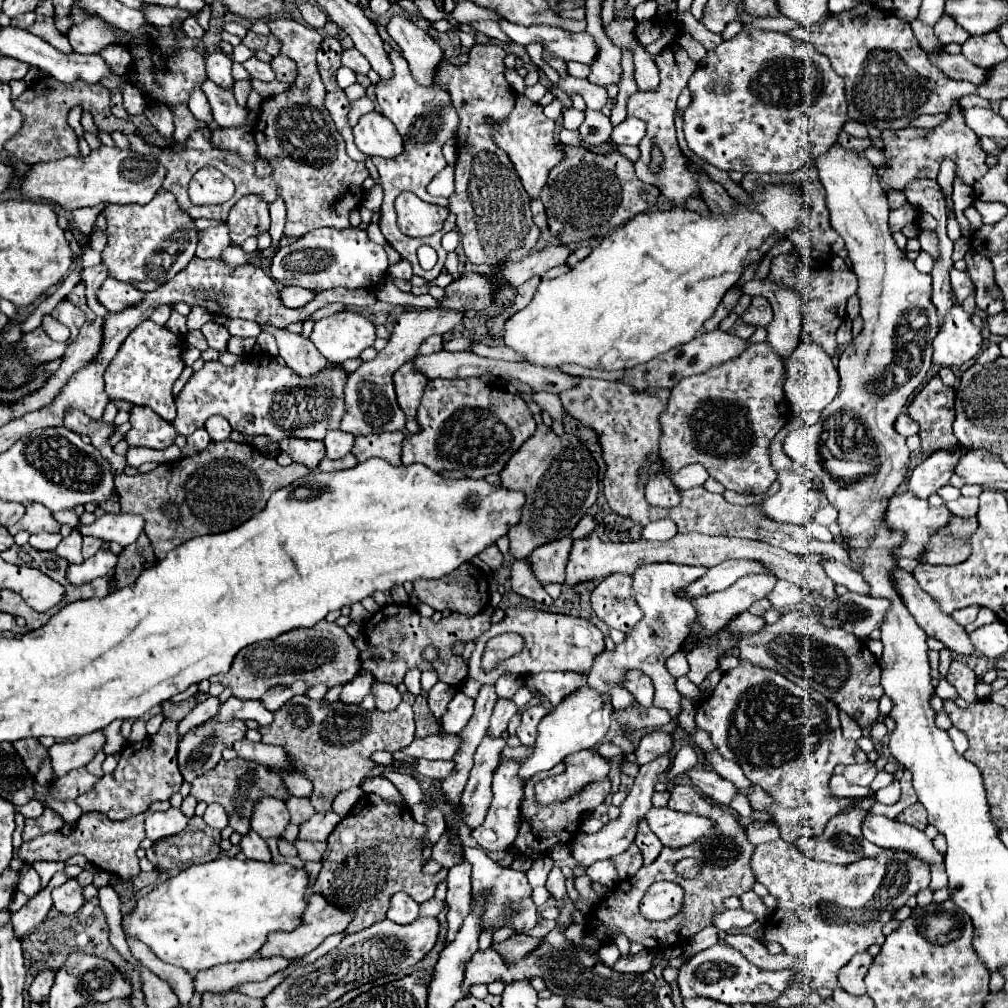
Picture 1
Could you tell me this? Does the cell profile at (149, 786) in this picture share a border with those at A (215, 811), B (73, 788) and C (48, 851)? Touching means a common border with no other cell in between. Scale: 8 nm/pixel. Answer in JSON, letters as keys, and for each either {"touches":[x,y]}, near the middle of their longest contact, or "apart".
{"A":"apart","B":{"touches":[87,791]},"C":{"touches":[113,819]}}

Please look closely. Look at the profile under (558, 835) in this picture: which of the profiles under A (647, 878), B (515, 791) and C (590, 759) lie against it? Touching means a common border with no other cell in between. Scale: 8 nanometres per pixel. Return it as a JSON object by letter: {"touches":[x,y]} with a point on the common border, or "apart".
{"A":"apart","B":{"touches":[516,838]},"C":{"touches":[570,796]}}

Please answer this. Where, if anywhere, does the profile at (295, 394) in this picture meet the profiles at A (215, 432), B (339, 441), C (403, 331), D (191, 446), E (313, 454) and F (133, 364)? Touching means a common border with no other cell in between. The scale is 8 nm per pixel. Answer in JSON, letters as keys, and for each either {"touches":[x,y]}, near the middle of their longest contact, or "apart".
{"A":{"touches":[222,417]},"B":{"touches":[328,432]},"C":{"touches":[344,400]},"D":{"touches":[194,431]},"E":{"touches":[300,438]},"F":{"touches":[175,410]}}

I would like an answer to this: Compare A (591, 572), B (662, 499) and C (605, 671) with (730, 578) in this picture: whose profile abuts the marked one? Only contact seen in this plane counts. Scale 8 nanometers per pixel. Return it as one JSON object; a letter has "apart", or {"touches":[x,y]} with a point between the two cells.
{"A":{"touches":[743,558]},"B":"apart","C":{"touches":[697,579]}}

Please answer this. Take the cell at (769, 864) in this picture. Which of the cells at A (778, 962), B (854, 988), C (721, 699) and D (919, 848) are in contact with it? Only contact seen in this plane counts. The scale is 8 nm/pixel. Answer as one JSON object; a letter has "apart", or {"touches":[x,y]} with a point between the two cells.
{"A":{"touches":[792,956]},"B":{"touches":[846,964]},"C":{"touches":[786,841]},"D":{"touches":[908,852]}}

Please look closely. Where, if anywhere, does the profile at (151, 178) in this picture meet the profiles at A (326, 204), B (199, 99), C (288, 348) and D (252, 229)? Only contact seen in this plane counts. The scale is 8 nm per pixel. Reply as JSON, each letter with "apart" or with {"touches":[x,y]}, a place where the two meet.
{"A":{"touches":[164,167]},"B":"apart","C":"apart","D":"apart"}

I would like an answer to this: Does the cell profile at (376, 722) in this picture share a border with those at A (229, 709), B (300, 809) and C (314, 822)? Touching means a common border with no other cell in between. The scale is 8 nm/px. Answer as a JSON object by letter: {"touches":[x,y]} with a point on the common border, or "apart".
{"A":{"touches":[271,723]},"B":{"touches":[311,804]},"C":{"touches":[323,812]}}

